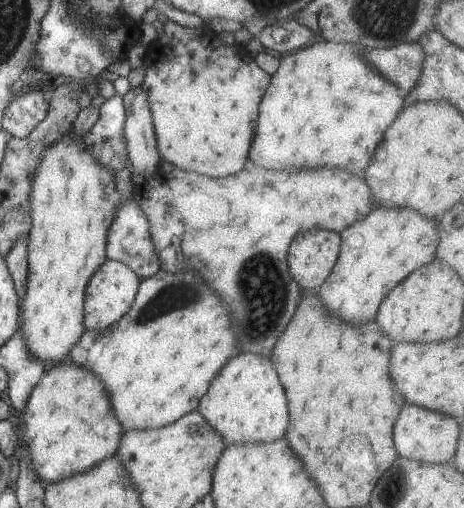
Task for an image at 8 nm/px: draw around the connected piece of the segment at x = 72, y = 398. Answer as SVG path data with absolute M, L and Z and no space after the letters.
M65 361L57 363L35 383L19 415L21 441L27 447L31 469L42 486L83 473L111 457L123 433L111 411L103 385L95 375Z

